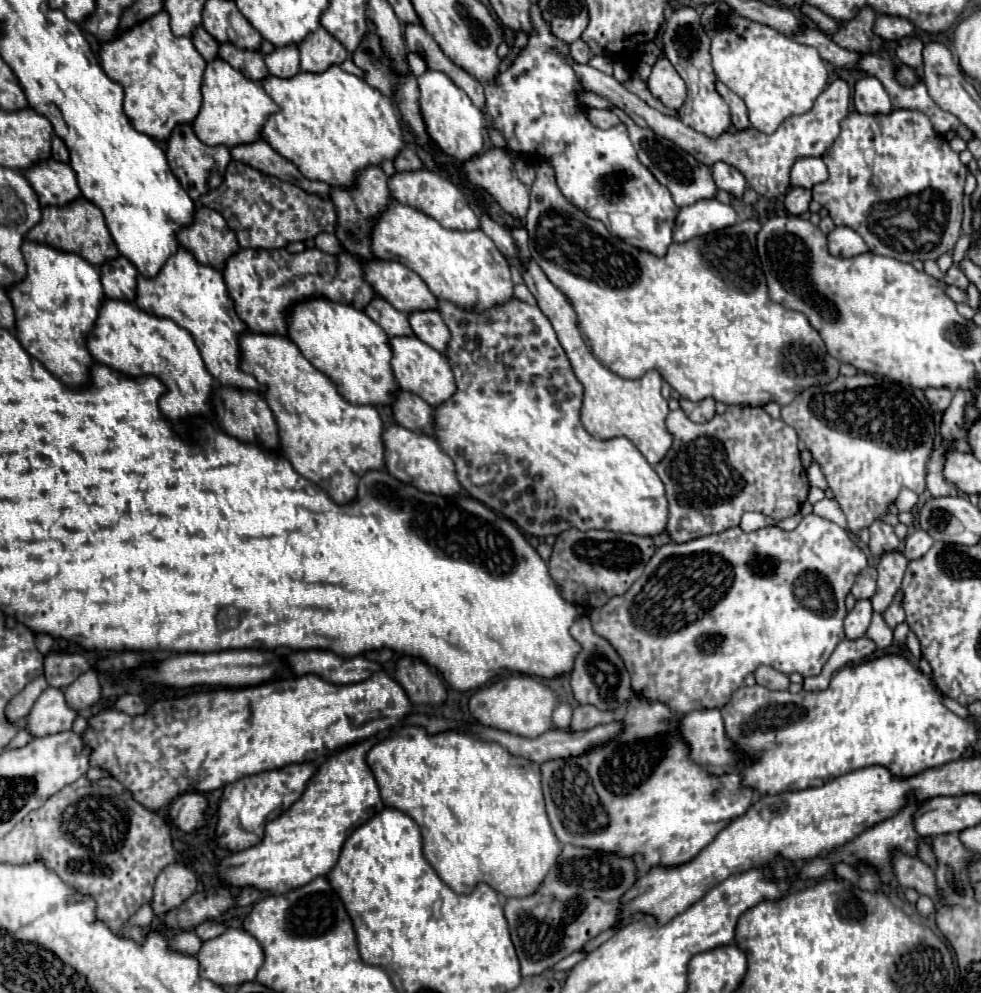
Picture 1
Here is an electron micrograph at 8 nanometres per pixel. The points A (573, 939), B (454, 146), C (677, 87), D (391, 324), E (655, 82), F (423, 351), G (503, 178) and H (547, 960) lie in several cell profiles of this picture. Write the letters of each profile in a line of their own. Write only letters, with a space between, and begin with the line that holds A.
A H
B
C E
D
F
G

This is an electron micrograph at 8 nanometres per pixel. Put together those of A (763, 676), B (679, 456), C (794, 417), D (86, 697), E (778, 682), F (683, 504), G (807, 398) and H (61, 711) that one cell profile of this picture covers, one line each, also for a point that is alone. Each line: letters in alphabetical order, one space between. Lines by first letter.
A E
B F
C G
D
H

